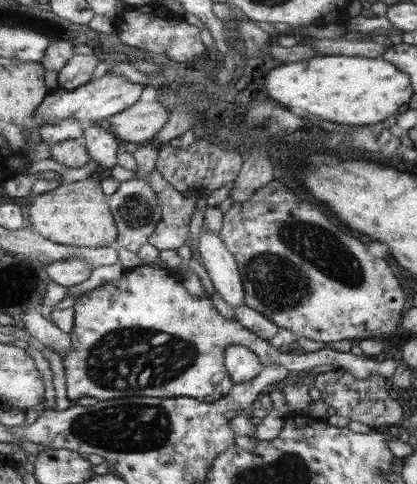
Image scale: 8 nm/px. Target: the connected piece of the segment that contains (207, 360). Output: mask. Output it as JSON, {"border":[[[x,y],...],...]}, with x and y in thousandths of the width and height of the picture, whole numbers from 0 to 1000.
{"border":[[[336,548],[297,560],[285,576],[266,576],[249,589],[197,607],[180,624],[180,674],[168,686],[173,721],[149,738],[156,764],[156,791],[165,826],[223,820],[235,829],[273,822],[295,824],[312,818],[372,822],[458,820],[484,829],[520,831],[547,818],[568,793],[540,756],[540,725],[556,711],[580,711],[621,733],[633,756],[662,752],[688,764],[736,767],[751,756],[794,752],[820,760],[873,783],[892,773],[923,775],[933,785],[959,754],[957,740],[887,740],[875,731],[851,733],[811,727],[779,715],[751,727],[698,727],[688,721],[659,719],[633,698],[616,694],[604,682],[588,678],[568,659],[535,657],[499,614],[468,612],[444,595],[439,570],[398,550]]]}

